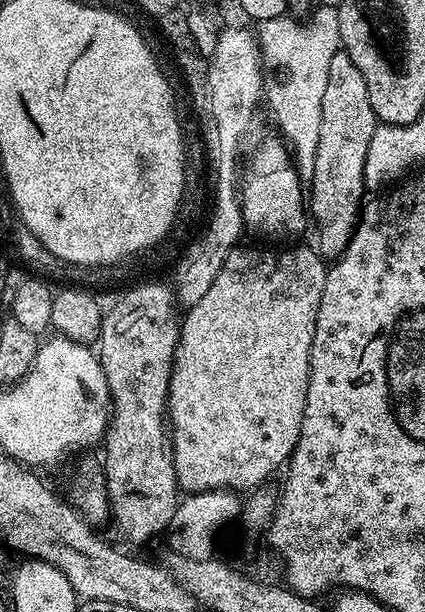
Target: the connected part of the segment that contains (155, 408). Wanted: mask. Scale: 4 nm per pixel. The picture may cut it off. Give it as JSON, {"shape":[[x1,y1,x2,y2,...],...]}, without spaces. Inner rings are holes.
{"shape":[[143,283,137,284,137,289,132,289,129,293,124,293,116,301,116,306,112,310,103,314,100,323,100,335,98,338,98,356,100,366,106,375,108,384,108,396,110,398,110,416,108,418,108,429,102,438,102,472,104,474,104,486,108,488,108,501,110,504,110,521,116,524,116,529,120,533,160,533,169,528,172,520,178,516,178,486,176,484,176,472,174,471,174,459,172,458,172,442,170,440,170,426,166,420,168,415,168,388,172,378,172,364,176,358,176,348,180,338,180,322,178,316,178,306,173,286,157,283,146,286]]}

